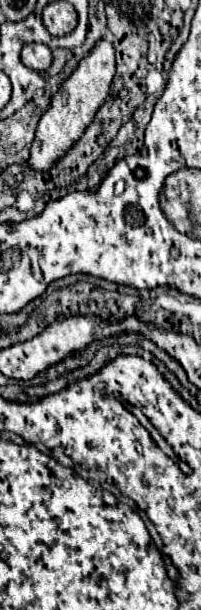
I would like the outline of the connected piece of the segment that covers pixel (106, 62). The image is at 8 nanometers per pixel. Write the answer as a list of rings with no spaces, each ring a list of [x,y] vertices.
[[[101,37],[93,49],[77,63],[73,73],[63,81],[61,89],[51,97],[49,109],[39,119],[35,139],[31,145],[29,165],[37,171],[49,171],[59,157],[63,157],[69,147],[83,135],[85,127],[93,121],[97,109],[109,95],[109,85],[115,75],[115,49],[107,37]]]

